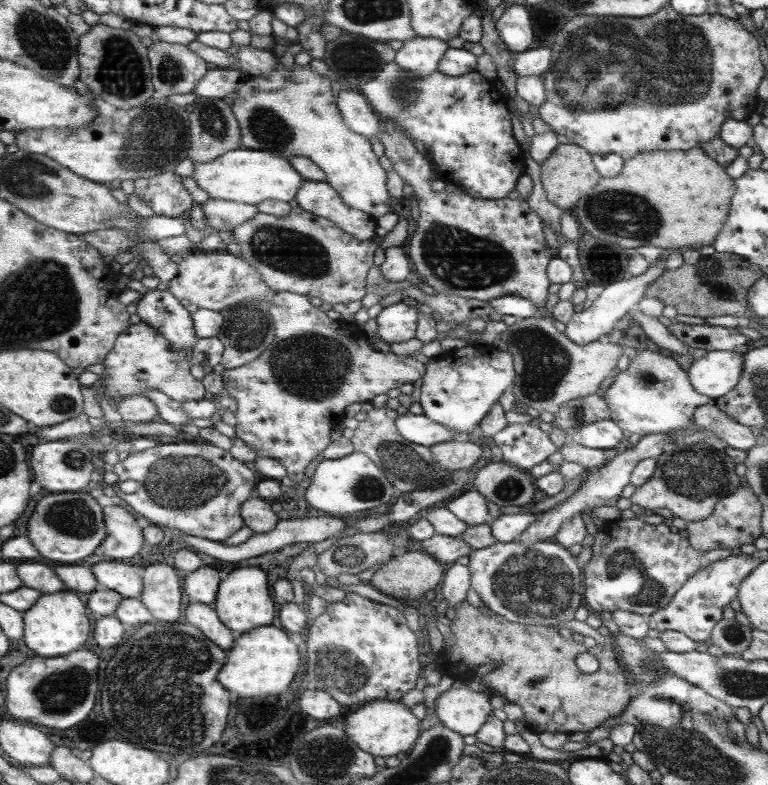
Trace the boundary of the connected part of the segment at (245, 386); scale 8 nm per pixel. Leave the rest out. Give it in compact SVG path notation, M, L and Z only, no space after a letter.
M278 292L270 304L277 331L274 342L257 360L234 369L224 369L221 373L226 391L238 407L235 436L244 441L258 457L282 462L293 482L303 482L315 461L332 443L333 430L345 418L347 406L353 402L370 402L379 394L387 394L391 388L419 380L426 372L426 365L413 356L375 350L371 338L361 328L353 323L331 320L320 307L313 306L307 296Z

